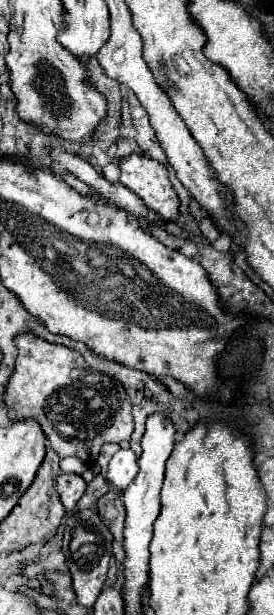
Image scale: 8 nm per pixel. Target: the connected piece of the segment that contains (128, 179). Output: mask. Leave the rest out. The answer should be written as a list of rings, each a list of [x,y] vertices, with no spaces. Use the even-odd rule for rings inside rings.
[[[128,156],[120,162],[120,182],[130,188],[144,206],[154,210],[164,222],[180,214],[180,198],[168,180],[168,168],[148,156]]]

